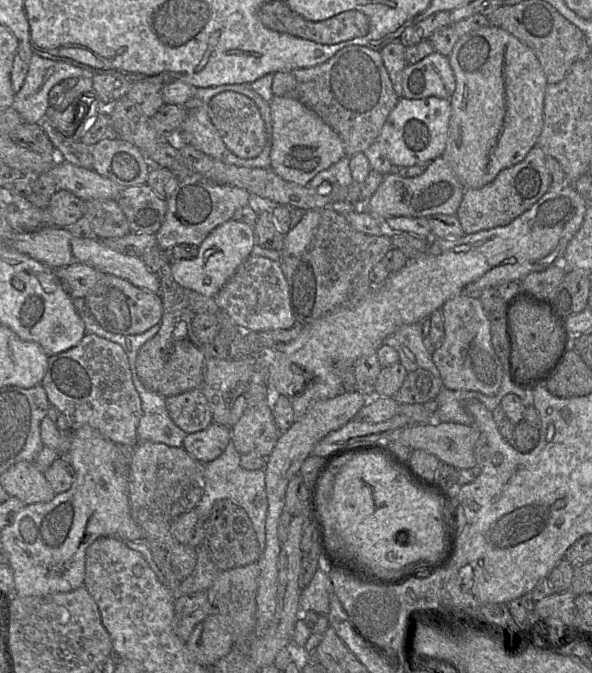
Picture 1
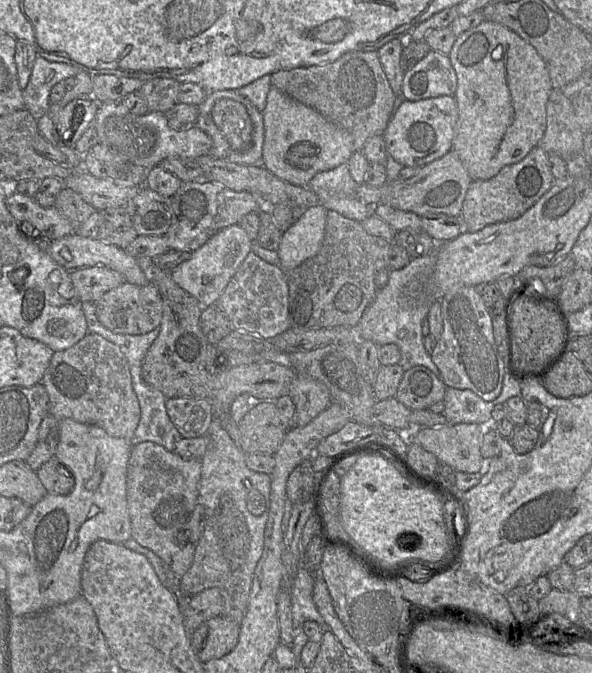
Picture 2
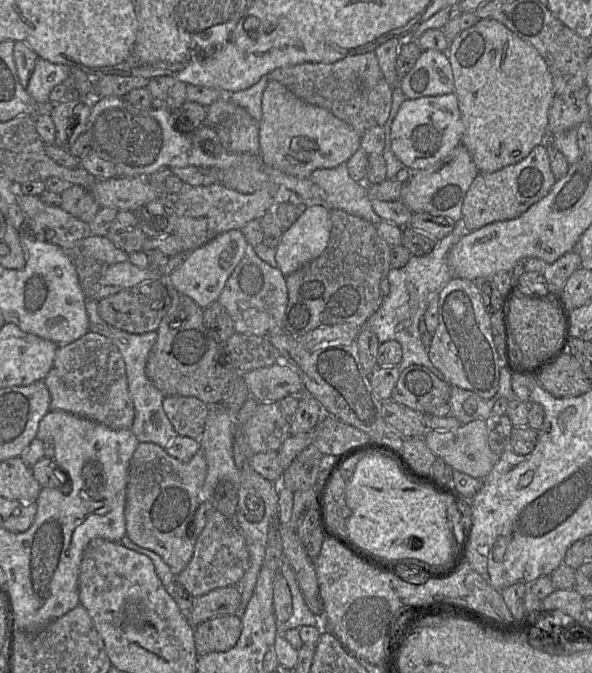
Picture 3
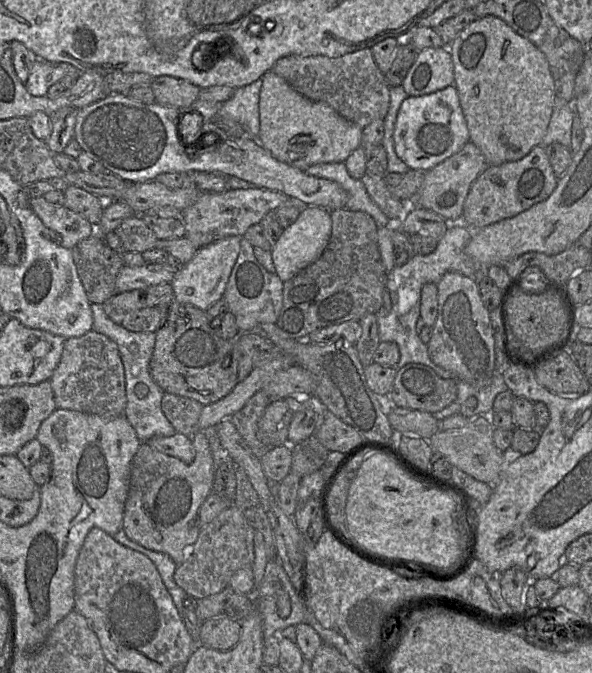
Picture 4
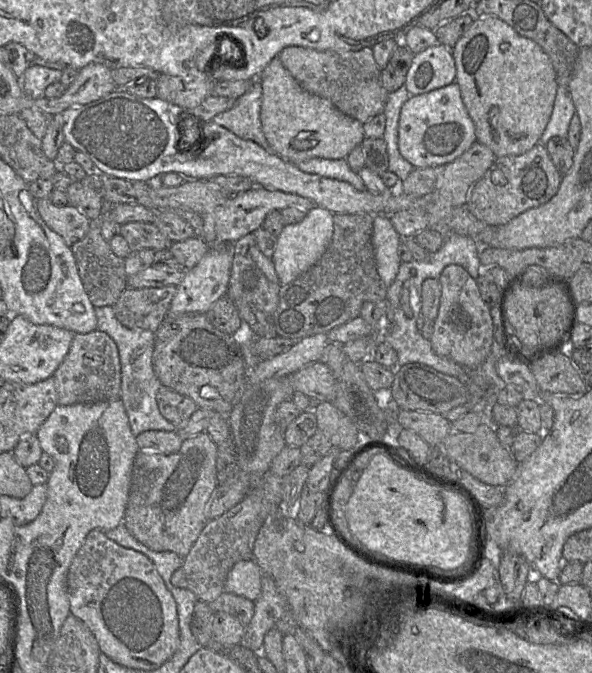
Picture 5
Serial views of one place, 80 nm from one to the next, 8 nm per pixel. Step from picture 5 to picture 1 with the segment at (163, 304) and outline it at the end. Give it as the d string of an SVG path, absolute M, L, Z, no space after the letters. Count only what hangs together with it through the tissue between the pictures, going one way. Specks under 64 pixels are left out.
M111 274L100 275L84 300L101 327L116 334L141 334L160 323L162 319L162 299L158 294L138 288L129 281Z

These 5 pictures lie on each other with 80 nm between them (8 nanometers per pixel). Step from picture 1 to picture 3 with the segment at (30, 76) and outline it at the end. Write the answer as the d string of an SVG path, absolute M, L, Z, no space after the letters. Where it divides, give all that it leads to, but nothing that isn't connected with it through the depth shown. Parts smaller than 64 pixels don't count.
M37 57L28 85L27 93L38 103L49 101L51 90L63 83L70 73L70 67L65 64L52 63Z

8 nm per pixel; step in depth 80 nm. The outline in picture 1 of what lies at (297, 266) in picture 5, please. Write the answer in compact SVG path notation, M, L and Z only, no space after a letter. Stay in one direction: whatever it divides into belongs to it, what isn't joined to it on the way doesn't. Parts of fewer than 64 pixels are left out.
M307 210L301 221L284 235L282 254L300 255L310 246L320 223L320 210Z

